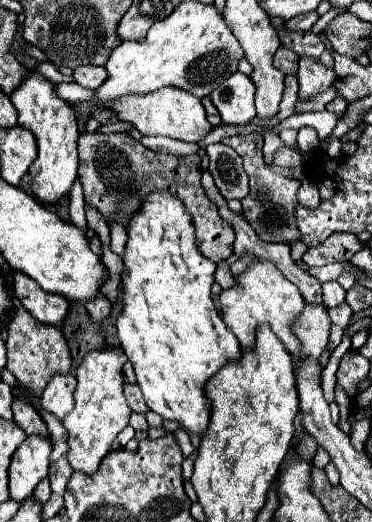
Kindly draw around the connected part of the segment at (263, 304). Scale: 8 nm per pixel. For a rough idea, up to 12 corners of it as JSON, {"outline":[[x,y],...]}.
{"outline":[[259,260],[221,292],[227,328],[251,350],[271,330],[301,360],[297,286]]}

